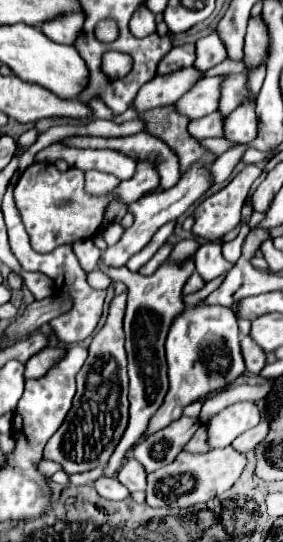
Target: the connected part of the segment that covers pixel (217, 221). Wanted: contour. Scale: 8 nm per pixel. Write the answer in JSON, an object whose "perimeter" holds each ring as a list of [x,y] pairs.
{"perimeter":[[[259,165],[243,167],[227,187],[211,197],[205,197],[193,213],[195,223],[191,227],[191,233],[197,239],[217,243],[223,239],[223,235],[233,231],[239,225],[241,207],[247,199],[247,193],[261,173],[263,169]]]}

